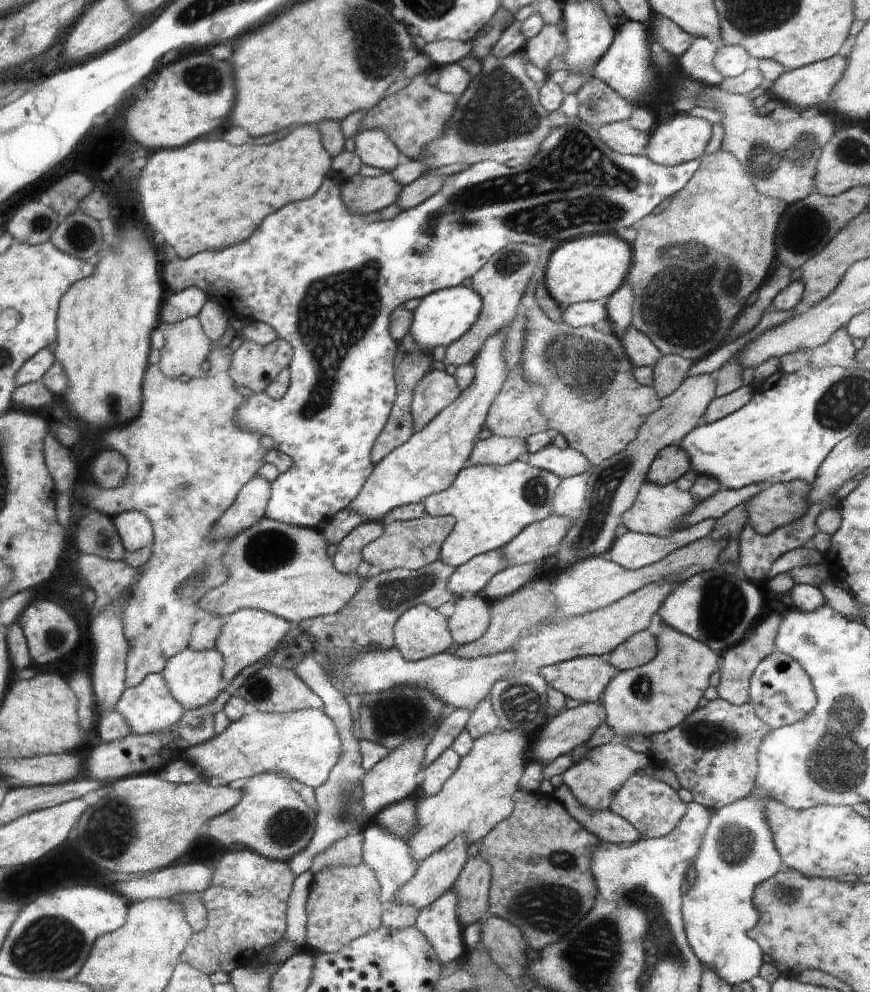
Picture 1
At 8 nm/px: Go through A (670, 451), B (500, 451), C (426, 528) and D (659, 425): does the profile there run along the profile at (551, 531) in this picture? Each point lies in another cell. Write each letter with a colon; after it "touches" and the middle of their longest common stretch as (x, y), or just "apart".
A: apart
B: apart
C: apart
D: touches (563, 539)

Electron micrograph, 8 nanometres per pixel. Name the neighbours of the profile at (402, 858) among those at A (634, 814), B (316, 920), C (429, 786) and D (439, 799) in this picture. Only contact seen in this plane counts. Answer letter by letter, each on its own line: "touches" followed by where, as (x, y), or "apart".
A: apart
B: touches (377, 881)
C: apart
D: touches (410, 851)

